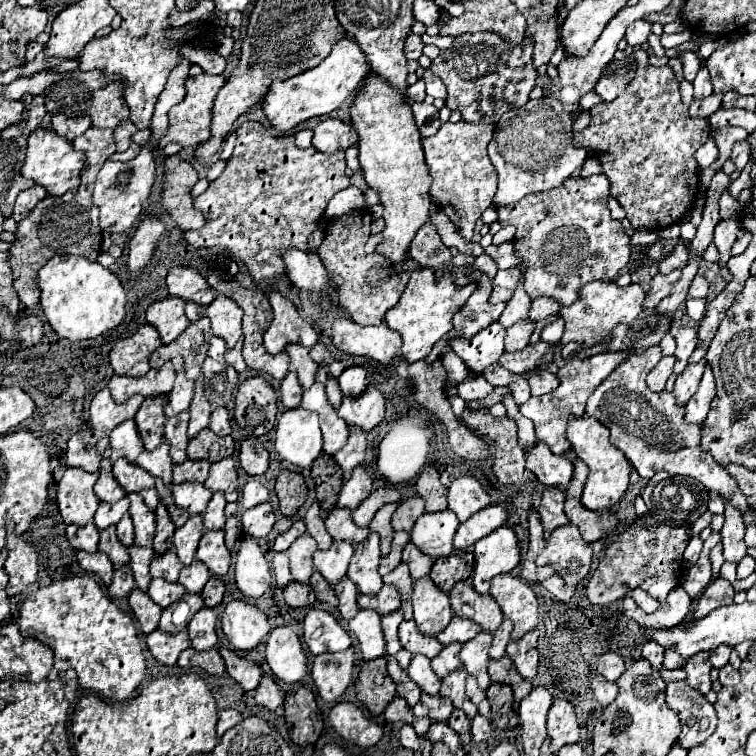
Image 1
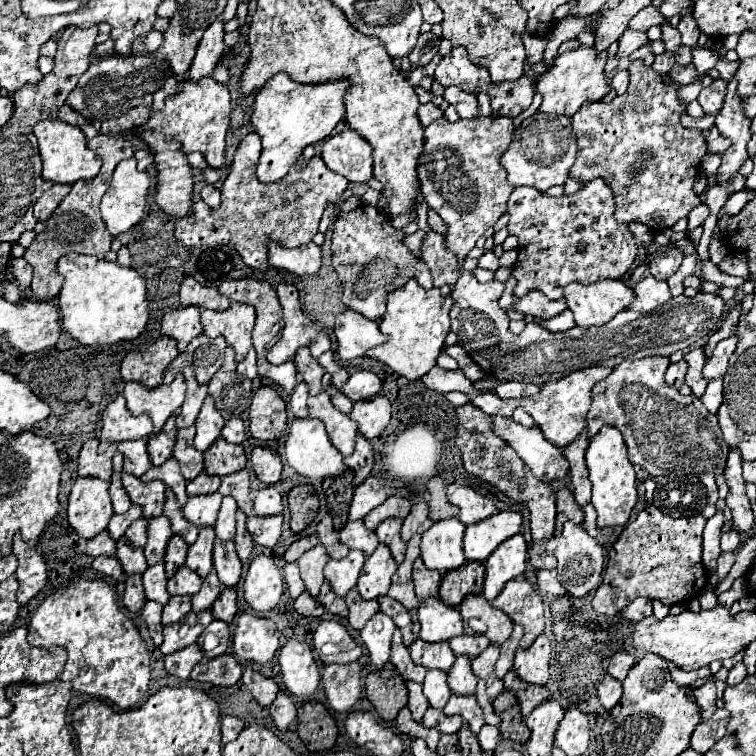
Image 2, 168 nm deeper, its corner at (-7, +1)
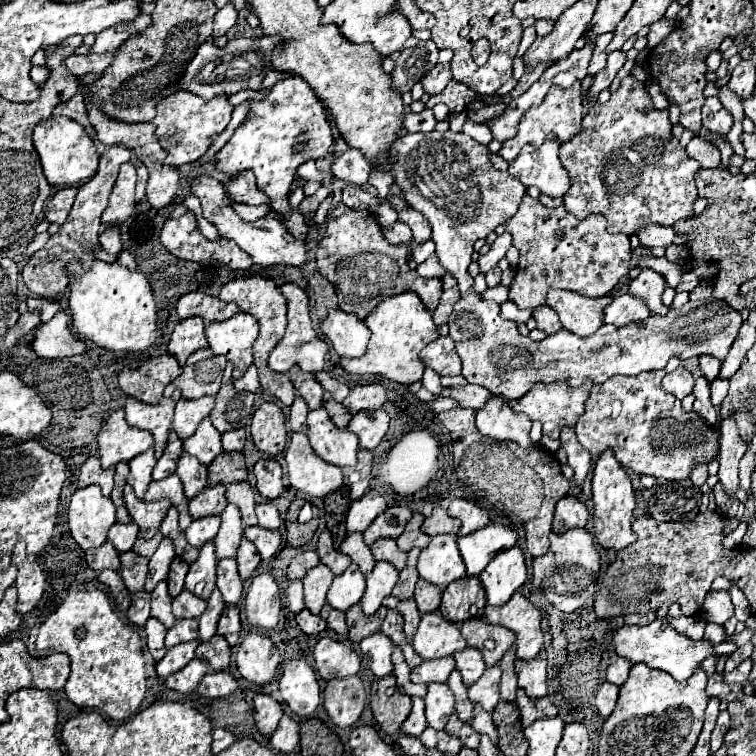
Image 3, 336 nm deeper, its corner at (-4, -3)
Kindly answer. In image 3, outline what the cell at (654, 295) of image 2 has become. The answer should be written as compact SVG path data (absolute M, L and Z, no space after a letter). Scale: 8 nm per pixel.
M622 294L614 298L614 302L604 310L604 322L614 326L624 326L630 322L642 322L650 316L648 306L634 298L632 294Z

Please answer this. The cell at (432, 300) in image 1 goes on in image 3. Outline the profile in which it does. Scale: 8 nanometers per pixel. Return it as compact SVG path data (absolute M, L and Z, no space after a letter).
M404 292L392 298L384 298L364 322L372 330L368 350L360 358L342 358L342 368L350 374L380 374L398 384L412 384L422 380L426 366L420 360L420 350L440 334L438 326L432 322L432 312L426 310L418 294Z

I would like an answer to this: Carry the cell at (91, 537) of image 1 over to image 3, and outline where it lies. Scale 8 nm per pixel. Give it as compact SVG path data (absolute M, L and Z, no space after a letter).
M104 542L102 546L98 546L94 550L88 550L86 552L86 562L92 570L104 570L104 568L118 570L120 568L118 552L114 550L114 546L110 542Z

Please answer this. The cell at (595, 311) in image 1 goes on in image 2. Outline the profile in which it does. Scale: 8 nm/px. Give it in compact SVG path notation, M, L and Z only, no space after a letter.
M601 280L593 286L569 284L563 290L567 308L575 314L581 328L603 326L613 314L625 310L633 302L633 290L623 280Z

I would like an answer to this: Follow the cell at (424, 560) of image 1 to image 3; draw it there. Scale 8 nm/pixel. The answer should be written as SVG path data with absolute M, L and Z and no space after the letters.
M418 578L416 590L414 590L414 602L418 604L420 614L436 612L438 606L440 606L440 598L442 598L442 588L440 586L434 586L434 584Z

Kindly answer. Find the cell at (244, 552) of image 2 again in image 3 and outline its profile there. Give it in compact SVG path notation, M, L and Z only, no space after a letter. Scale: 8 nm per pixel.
M242 538L238 552L236 552L236 562L238 562L238 574L242 580L248 580L252 576L252 572L256 570L260 558L258 558L258 550L254 544L250 544L246 538Z

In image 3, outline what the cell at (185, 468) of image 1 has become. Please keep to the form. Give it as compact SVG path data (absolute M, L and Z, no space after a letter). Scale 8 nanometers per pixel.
M206 486L206 490L198 492L190 502L188 502L192 518L202 518L210 514L220 514L226 508L226 498L224 498L224 486Z

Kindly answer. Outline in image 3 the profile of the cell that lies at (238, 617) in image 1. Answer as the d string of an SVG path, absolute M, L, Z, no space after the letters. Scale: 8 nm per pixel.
M252 630L244 636L236 650L236 666L246 680L254 684L268 684L276 677L281 656L268 636Z

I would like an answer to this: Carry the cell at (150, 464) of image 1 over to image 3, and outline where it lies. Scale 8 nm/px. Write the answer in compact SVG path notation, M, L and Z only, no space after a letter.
M170 474L168 478L162 478L162 480L154 480L150 482L146 494L144 494L144 500L160 500L160 498L168 498L176 508L178 508L178 522L180 522L180 528L186 530L192 522L190 514L188 514L188 498L184 496L184 490L182 490L182 482L176 474Z

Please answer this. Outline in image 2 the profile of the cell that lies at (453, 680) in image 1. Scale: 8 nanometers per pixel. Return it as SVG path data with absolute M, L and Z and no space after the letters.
M453 694L443 712L445 712L447 716L453 716L453 714L463 716L463 720L469 724L469 728L471 728L473 734L479 734L479 730L481 730L481 726L483 726L483 714L481 714L481 708L477 706L475 696L459 698L457 694Z

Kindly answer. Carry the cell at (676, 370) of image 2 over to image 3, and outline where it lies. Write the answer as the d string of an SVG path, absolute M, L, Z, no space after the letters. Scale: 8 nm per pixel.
M678 366L672 374L666 374L662 380L662 388L680 400L692 392L692 386L694 386L694 378L684 366Z

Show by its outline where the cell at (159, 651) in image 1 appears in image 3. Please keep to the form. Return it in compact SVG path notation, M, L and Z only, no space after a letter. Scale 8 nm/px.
M192 658L184 670L178 670L178 674L170 674L170 678L166 678L166 686L184 694L190 694L196 690L198 682L202 680L202 676L208 672L206 662L202 662L200 658Z

